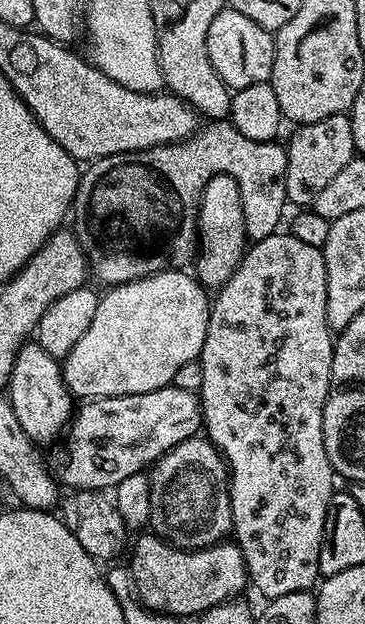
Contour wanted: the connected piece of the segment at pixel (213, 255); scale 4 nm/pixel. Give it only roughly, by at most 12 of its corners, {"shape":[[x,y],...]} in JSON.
{"shape":[[213,176],[199,202],[194,277],[223,286],[248,245],[237,184]]}

